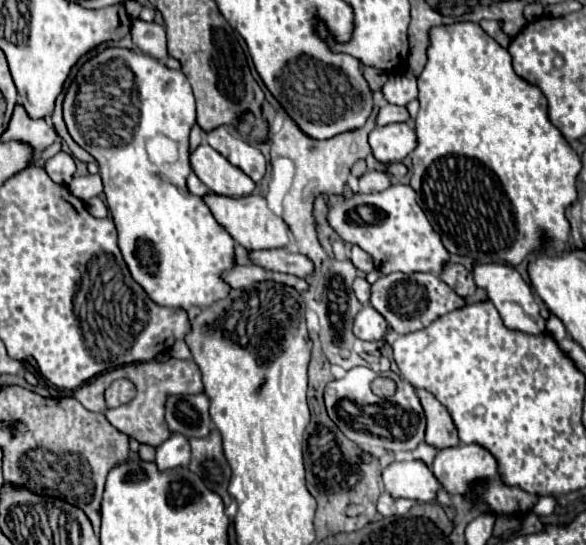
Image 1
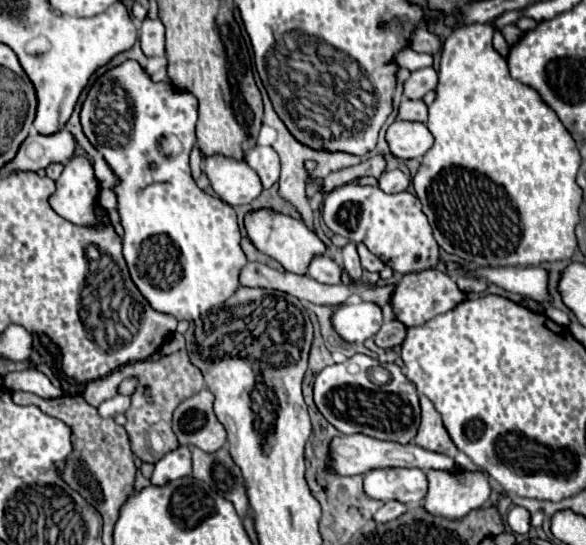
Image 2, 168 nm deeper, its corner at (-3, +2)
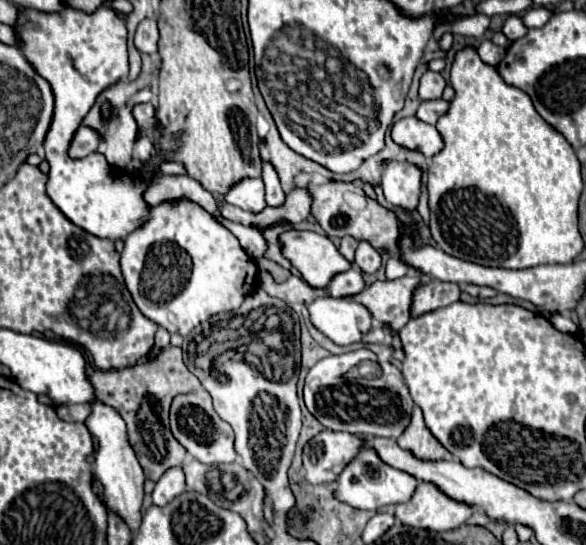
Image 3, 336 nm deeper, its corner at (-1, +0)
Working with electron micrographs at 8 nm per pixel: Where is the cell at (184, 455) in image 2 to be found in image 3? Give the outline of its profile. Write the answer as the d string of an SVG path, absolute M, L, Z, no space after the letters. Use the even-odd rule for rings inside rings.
M181 468L167 470L153 490L153 504L155 506L167 506L177 494L185 492L185 474Z

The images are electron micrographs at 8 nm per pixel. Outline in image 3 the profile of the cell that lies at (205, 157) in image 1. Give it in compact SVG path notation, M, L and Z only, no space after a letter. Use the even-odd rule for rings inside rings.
M247 178L235 184L227 194L225 202L239 206L241 210L247 210L251 214L259 214L267 204L265 204L265 190L263 190L263 180L261 178Z

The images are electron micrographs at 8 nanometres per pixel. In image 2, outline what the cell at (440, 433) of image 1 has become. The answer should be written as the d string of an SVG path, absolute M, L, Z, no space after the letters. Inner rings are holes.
M421 396L421 426L415 436L415 444L451 458L459 454L451 436L447 436L447 428L443 428L443 420L439 420L439 412L435 412L435 406L425 396Z

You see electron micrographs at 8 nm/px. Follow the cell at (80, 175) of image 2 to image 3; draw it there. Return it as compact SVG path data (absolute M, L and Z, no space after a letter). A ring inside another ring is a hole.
M103 6L97 14L69 10L69 14L43 14L19 8L19 24L15 26L23 42L23 54L33 68L51 84L55 94L53 124L45 138L45 158L51 166L47 194L53 204L79 228L97 238L111 242L125 240L149 214L143 200L147 184L143 178L113 170L105 156L94 152L84 158L69 158L69 142L81 126L83 118L95 104L95 98L127 78L127 28L115 10Z

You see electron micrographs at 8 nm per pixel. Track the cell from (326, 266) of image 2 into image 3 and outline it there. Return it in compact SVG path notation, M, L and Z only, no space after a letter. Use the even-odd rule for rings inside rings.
M351 268L349 272L337 274L331 284L329 284L329 296L333 298L345 298L345 296L353 296L365 290L365 282L361 276L361 270Z

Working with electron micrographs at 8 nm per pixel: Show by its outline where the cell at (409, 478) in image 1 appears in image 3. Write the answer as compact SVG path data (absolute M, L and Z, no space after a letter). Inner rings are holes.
M363 446L357 454L357 458L353 458L353 462L349 462L349 466L345 466L345 470L341 470L341 474L337 476L335 488L333 488L333 496L339 502L345 502L353 508L361 508L361 510L379 510L391 504L401 504L407 502L413 496L413 490L417 486L417 480L411 474L405 474L385 462L381 462L379 454L369 448ZM367 468L373 468L375 472L369 472Z

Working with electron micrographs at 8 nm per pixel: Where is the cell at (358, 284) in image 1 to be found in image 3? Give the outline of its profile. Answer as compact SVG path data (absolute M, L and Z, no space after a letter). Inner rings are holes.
M345 236L341 238L341 246L339 246L339 252L349 260L353 262L353 254L355 254L355 248L357 248L357 240L353 236Z

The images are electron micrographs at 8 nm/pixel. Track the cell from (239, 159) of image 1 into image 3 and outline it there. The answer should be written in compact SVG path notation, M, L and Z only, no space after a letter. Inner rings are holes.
M263 162L263 182L265 182L265 192L267 192L267 204L273 208L283 206L285 204L285 192L281 190L277 172L267 162Z

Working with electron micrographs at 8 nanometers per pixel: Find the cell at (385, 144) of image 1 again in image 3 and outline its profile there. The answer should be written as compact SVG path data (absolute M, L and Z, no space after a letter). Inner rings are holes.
M415 116L401 118L399 122L395 122L391 128L391 136L399 146L419 150L427 158L443 150L443 138L439 130L427 122L421 122Z

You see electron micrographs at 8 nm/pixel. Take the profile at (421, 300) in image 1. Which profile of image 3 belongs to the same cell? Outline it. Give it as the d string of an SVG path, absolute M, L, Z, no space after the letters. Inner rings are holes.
M429 280L429 282L423 282L421 286L417 286L415 296L413 296L411 314L421 316L427 312L445 308L457 300L459 300L459 286L457 284Z

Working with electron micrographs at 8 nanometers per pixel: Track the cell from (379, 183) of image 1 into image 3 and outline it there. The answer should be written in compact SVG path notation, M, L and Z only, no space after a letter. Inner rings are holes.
M387 160L381 174L381 188L389 204L415 212L421 194L421 170L407 160Z

